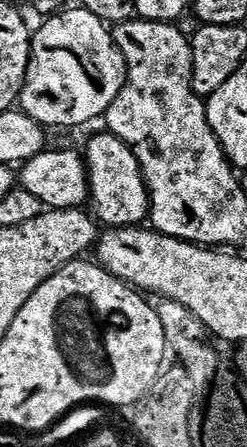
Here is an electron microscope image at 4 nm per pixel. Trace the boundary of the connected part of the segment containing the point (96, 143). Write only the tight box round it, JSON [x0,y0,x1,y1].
[86,132,150,227]

